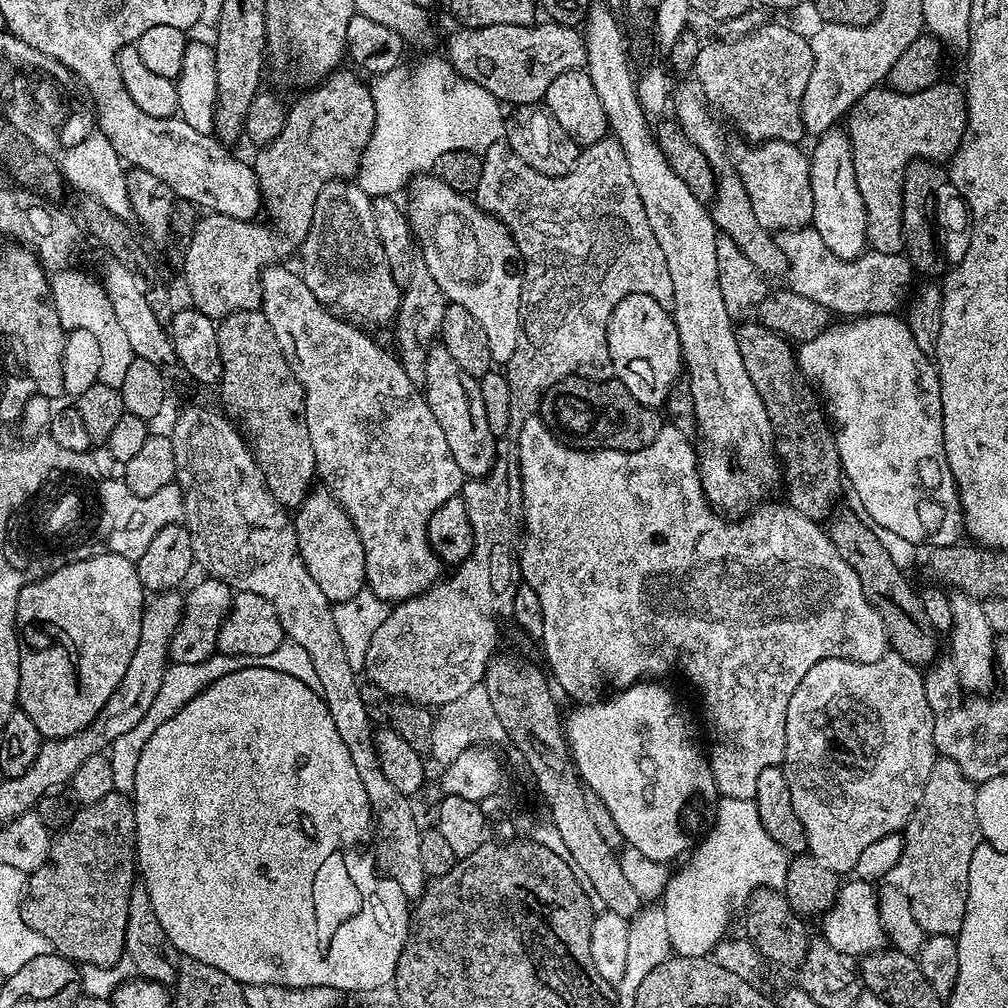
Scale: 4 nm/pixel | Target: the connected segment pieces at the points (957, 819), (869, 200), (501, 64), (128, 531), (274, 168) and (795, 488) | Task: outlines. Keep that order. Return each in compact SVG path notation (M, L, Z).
M937 758L930 770L930 778L926 778L926 790L922 790L922 798L914 814L908 819L907 826L902 830L904 838L902 858L898 858L898 866L890 870L886 880L912 899L914 918L918 918L926 934L955 936L964 921L970 878L970 858L974 858L974 850L982 842L978 814L974 810L976 790L977 785L968 780L966 774L962 774L962 770L954 766L954 762Z
M947 82L914 94L895 92L887 86L872 88L848 113L846 131L854 154L858 194L862 194L862 206L866 206L866 230L871 251L878 254L903 253L902 182L906 166L917 158L939 161L940 151L948 143L953 143L952 116L964 118L967 115L965 89Z
M551 22L457 27L448 40L446 59L458 75L475 80L504 106L540 104L558 74L579 72L588 63L583 35Z
M105 478L102 482L100 502L101 540L107 551L122 554L127 560L135 561L146 554L146 546L150 546L154 534L162 530L162 526L178 524L184 518L184 496L175 483L167 484L158 494L139 496L124 485L123 479Z
M337 70L331 76L302 93L287 109L285 125L281 134L268 145L256 152L254 167L263 207L276 215L280 224L285 224L296 238L303 238L308 233L310 222L314 218L314 202L318 202L318 194L331 180L348 180L355 177L360 169L363 151L370 142L375 124L375 104L371 87L363 84L357 73Z
M759 322L739 325L736 341L738 350L742 350L742 362L746 362L750 382L754 382L758 394L762 394L762 402L770 414L772 430L776 433L774 452L782 465L782 492L784 488L785 494L788 495L787 503L812 520L827 521L837 507L836 499L839 498L840 491L845 491L846 481L844 472L840 469L838 446L833 442L834 429L815 387L801 374L796 364L793 345L771 328L765 328Z

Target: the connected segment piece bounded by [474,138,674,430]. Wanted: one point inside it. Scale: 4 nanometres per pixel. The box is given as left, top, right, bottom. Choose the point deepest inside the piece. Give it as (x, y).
(585, 240)

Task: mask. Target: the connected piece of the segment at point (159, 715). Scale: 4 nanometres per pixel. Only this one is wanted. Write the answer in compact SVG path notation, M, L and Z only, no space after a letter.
M217 652L205 662L196 663L171 663L166 674L163 676L161 689L158 690L157 697L154 698L153 705L150 706L146 715L138 725L134 726L129 733L122 734L116 738L108 749L108 757L113 771L114 790L130 794L134 788L135 771L138 770L138 759L142 752L142 747L146 746L154 731L158 730L164 722L168 722L180 709L184 709L186 704L193 700L199 693L210 686L218 678L225 677L234 670L253 668L254 665L264 668L264 660L268 660L268 654L250 655L226 655Z

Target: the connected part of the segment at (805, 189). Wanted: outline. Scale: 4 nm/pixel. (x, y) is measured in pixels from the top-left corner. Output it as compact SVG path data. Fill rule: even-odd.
M765 140L757 143L755 146L744 146L734 160L736 173L740 175L742 186L746 186L746 194L750 194L750 206L754 206L754 218L758 218L758 226L762 226L769 234L779 234L782 232L790 232L793 228L807 228L812 223L812 215L814 214L814 190L810 186L810 156L807 151L803 152L800 144L787 144L781 140Z

